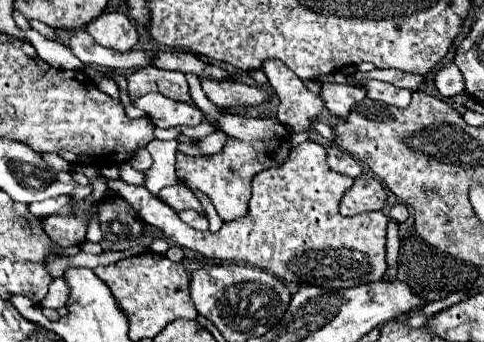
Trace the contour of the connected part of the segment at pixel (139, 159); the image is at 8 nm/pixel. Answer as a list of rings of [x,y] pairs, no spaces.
[[[138,148],[134,152],[134,156],[130,158],[130,164],[132,164],[132,168],[144,172],[144,170],[148,170],[152,166],[152,156],[150,156],[150,152],[146,148]]]

